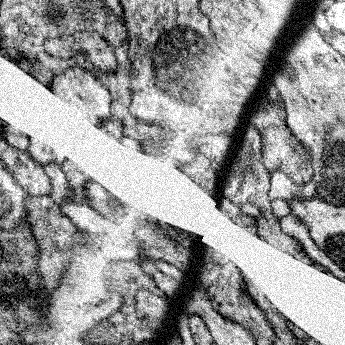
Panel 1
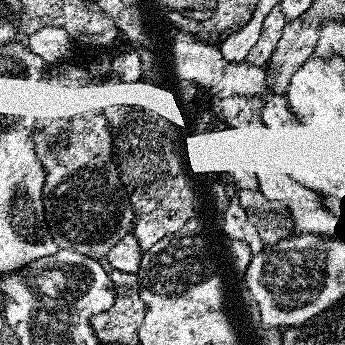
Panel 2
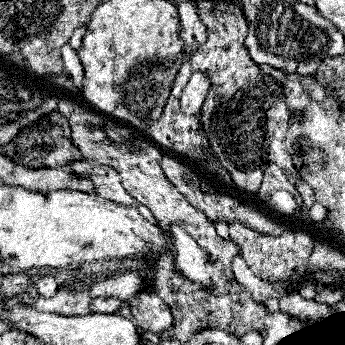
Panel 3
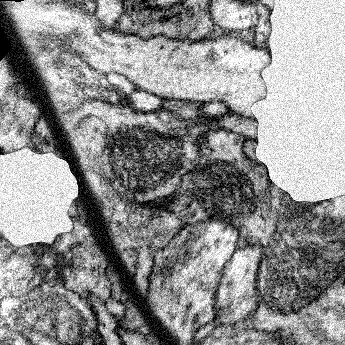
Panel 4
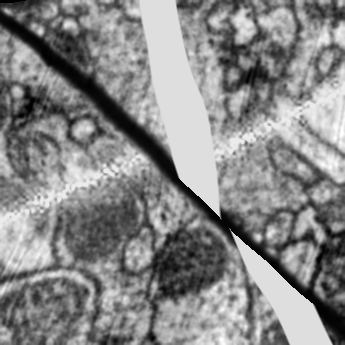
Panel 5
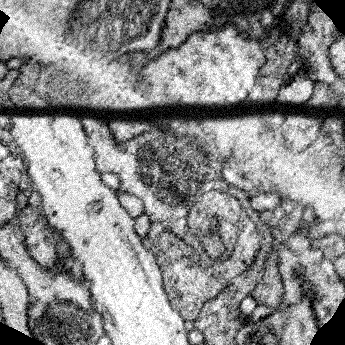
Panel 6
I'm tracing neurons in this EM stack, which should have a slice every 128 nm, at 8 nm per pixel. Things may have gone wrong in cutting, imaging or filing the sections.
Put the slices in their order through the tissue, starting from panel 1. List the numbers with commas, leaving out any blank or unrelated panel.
1, 2, 5, 3, 4, 6

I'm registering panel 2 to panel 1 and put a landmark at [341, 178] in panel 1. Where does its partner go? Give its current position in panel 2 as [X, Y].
[4, 118]

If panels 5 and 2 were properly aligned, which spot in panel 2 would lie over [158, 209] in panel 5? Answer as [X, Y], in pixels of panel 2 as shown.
[150, 220]

